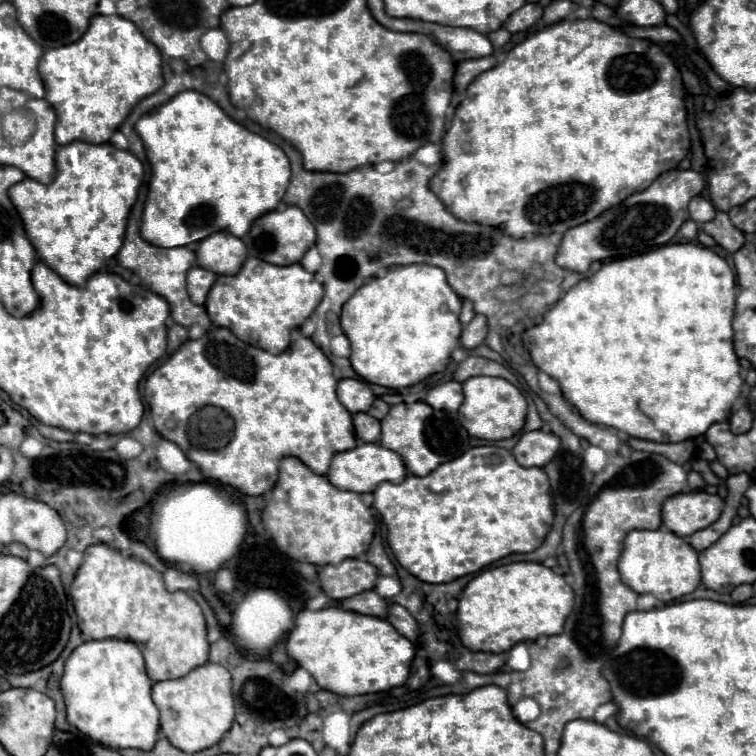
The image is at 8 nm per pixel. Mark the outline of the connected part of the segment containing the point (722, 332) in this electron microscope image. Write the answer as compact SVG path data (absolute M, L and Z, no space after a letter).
M687 242L687 244L665 244L661 248L655 248L645 254L637 254L623 260L611 260L601 266L599 272L595 272L589 278L583 278L577 286L573 286L557 304L551 306L551 310L545 314L543 322L533 326L531 330L525 330L523 342L525 348L531 354L531 360L535 366L549 376L553 376L565 394L565 398L579 410L579 414L593 422L593 424L605 424L615 430L627 432L633 438L641 440L653 440L653 442L681 442L689 438L697 438L707 432L707 428L715 422L729 420L733 402L743 394L745 380L741 376L741 364L733 348L733 316L735 316L735 298L737 298L737 282L731 266L715 254L711 248Z

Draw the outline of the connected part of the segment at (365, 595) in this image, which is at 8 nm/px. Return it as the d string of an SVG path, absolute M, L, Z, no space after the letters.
M375 590L361 592L361 594L353 596L353 598L341 600L339 604L341 604L341 608L345 608L345 610L353 610L353 612L369 614L369 616L381 616L381 618L387 618L387 610L389 610L387 600L381 598Z

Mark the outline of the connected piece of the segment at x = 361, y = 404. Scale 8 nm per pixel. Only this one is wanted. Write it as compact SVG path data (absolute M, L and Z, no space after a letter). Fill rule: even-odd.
M341 380L337 386L337 396L351 414L367 412L375 400L375 394L365 380Z

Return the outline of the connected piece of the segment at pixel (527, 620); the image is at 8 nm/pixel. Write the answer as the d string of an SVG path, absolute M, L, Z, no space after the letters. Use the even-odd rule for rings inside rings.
M513 562L489 570L481 570L463 590L457 608L457 630L461 642L469 650L481 652L507 652L517 642L537 640L539 636L553 636L563 632L565 618L573 610L573 588L565 582L563 574L553 572L537 562Z

